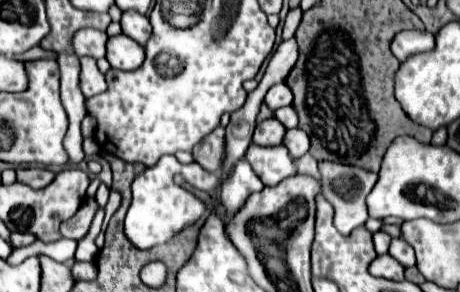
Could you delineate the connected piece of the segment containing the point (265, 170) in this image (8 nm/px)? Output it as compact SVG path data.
M250 145L246 151L246 161L252 165L254 173L262 179L266 187L272 187L286 177L292 177L298 173L294 159L290 157L288 149L284 145L278 147L260 147L260 145Z

